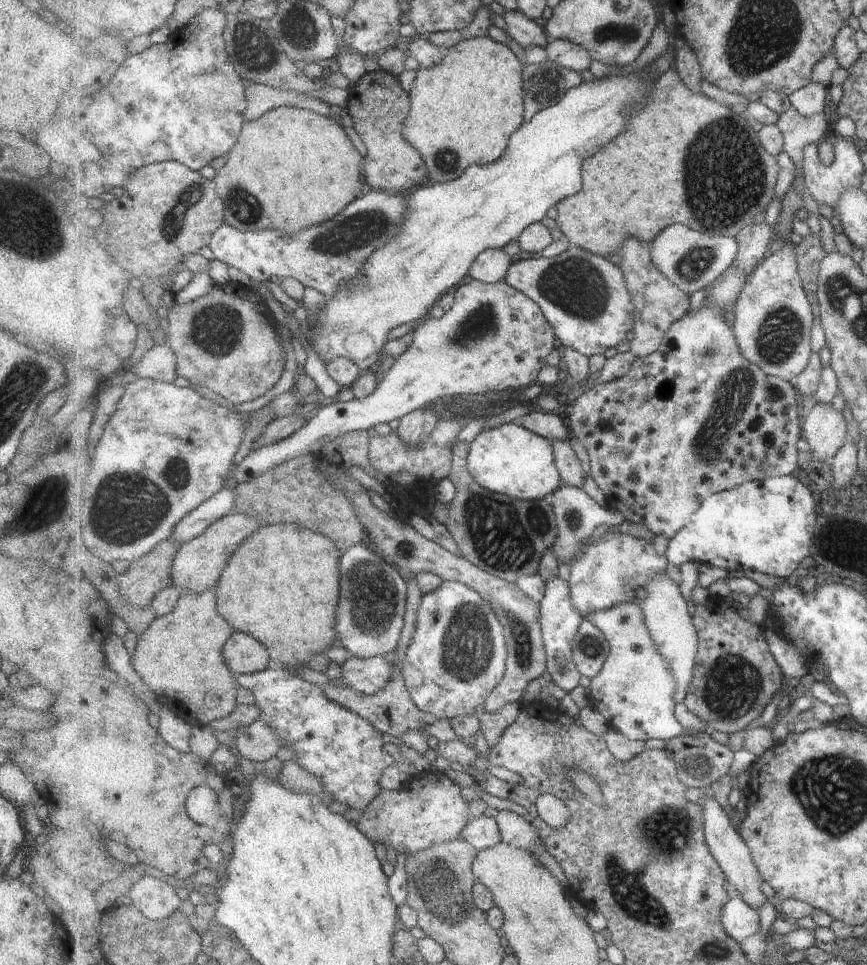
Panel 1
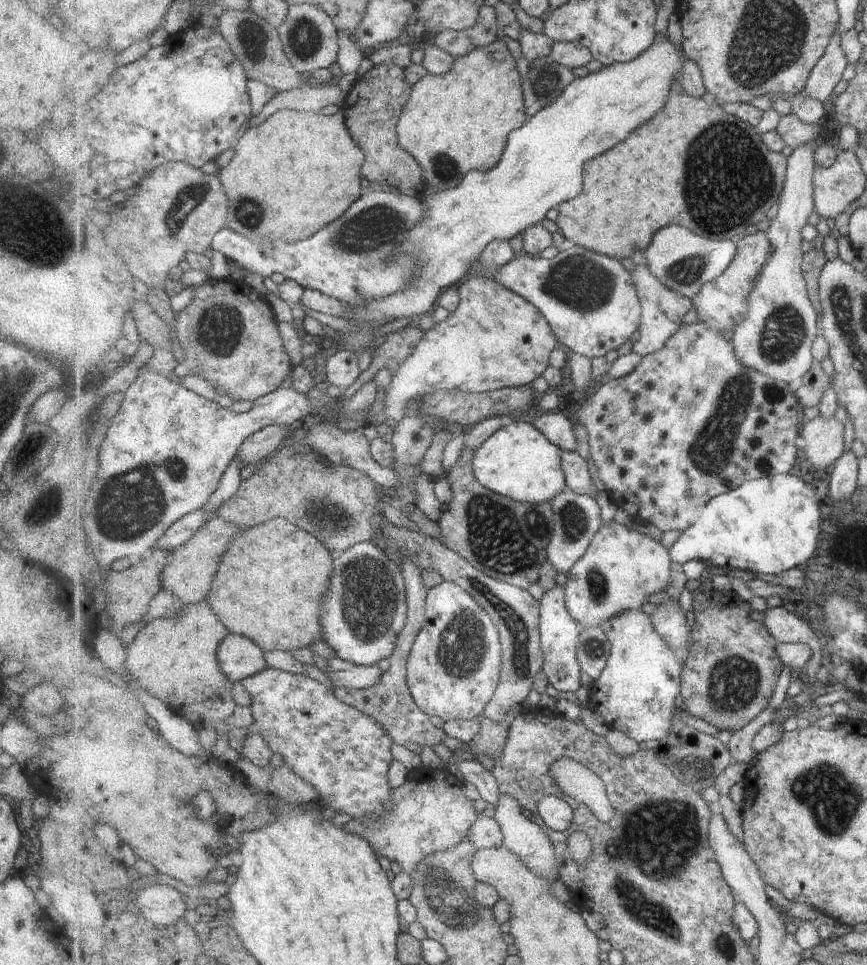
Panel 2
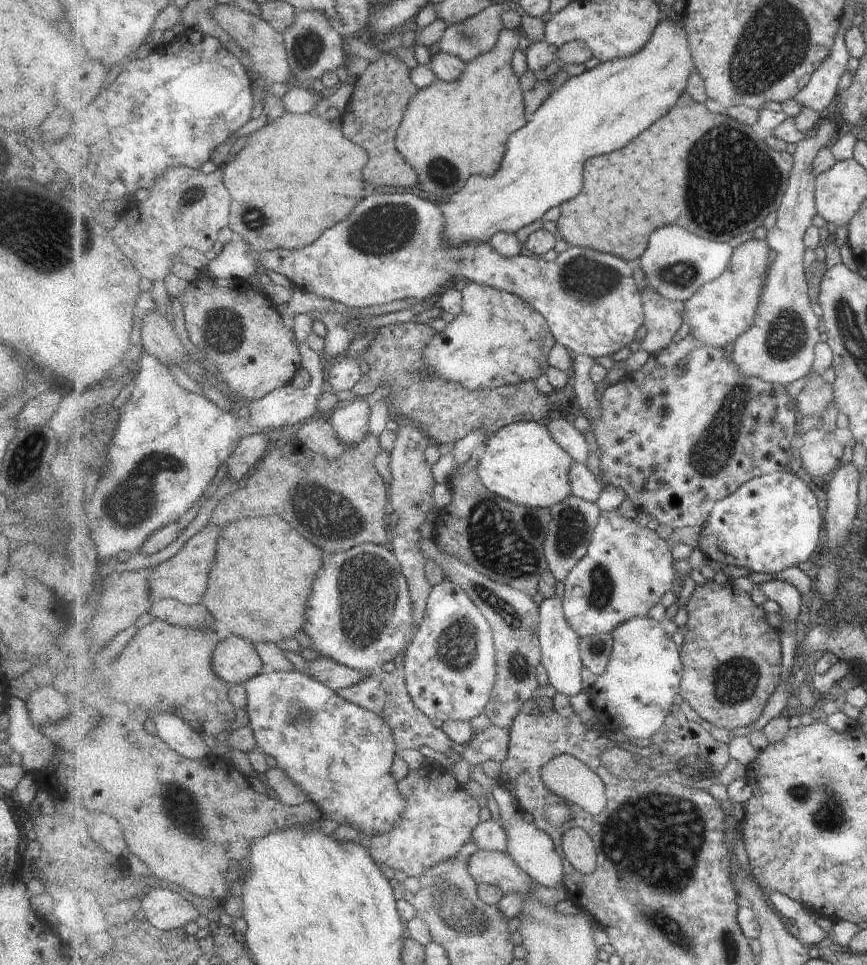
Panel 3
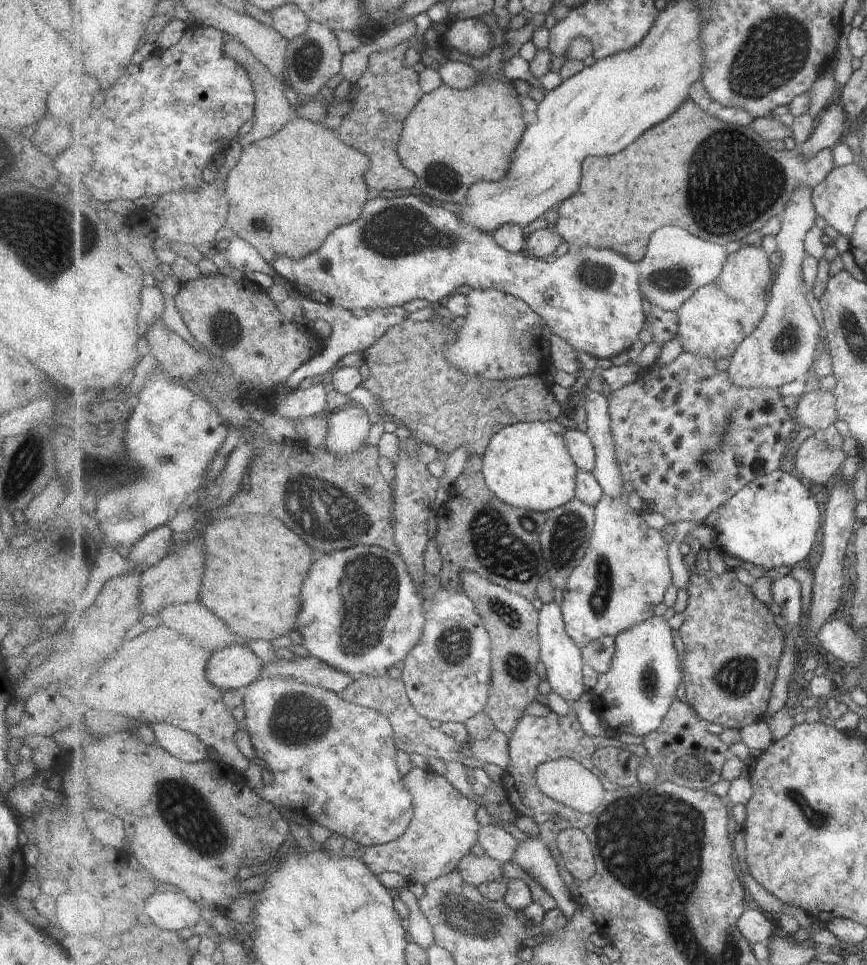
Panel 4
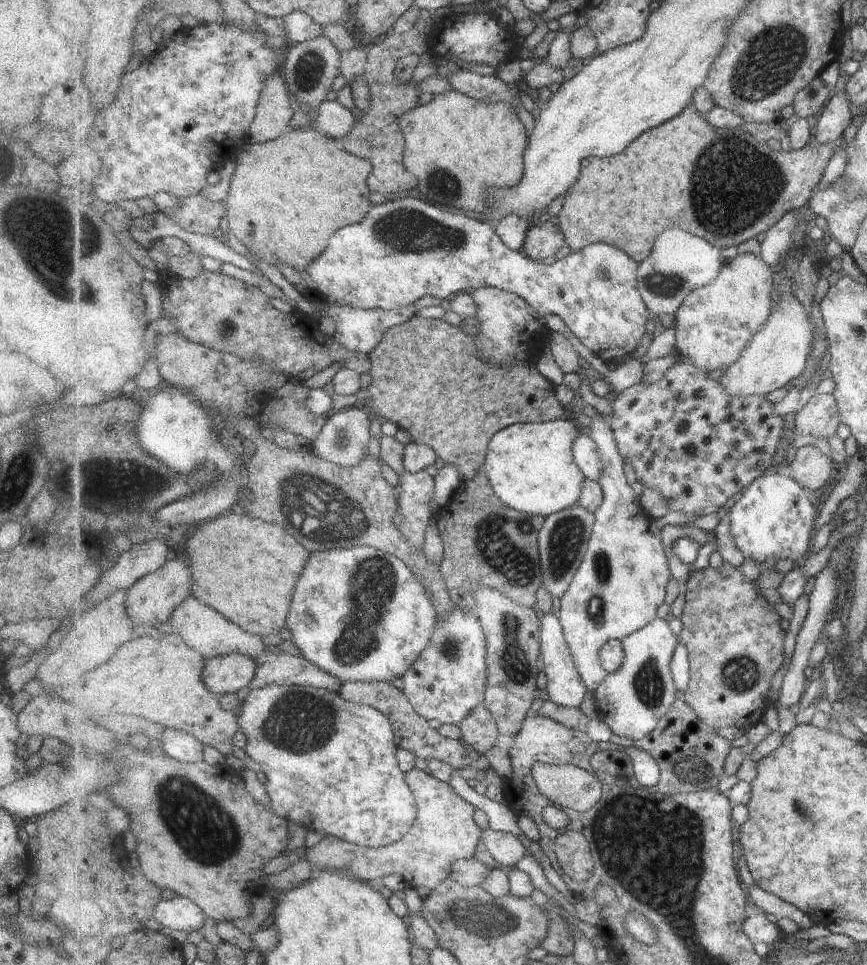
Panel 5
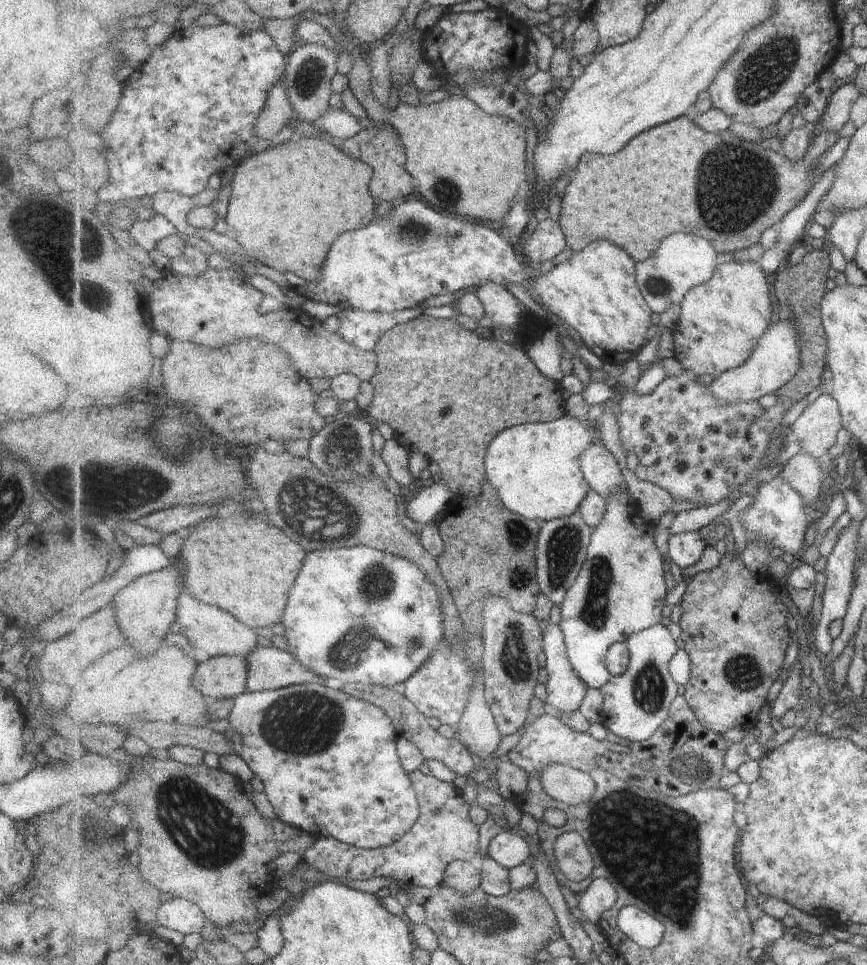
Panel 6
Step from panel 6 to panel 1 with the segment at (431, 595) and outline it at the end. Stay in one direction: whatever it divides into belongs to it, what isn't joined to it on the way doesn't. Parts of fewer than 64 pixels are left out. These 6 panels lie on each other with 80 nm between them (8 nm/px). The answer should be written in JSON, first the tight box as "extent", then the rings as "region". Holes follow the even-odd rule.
{"extent":[338,542,408,659],"region":[[[366,542],[341,554],[343,592],[339,600],[338,644],[358,659],[382,657],[398,647],[406,626],[408,584],[384,556],[367,548]]]}

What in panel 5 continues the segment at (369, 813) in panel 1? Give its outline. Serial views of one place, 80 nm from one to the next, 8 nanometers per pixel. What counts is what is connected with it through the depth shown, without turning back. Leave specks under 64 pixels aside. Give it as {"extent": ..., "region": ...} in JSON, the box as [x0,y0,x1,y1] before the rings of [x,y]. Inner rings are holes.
{"extent":[306,770,484,891],"region":[[[410,770],[406,773],[406,779],[414,789],[418,801],[418,819],[399,842],[372,849],[326,835],[321,842],[306,852],[312,872],[348,869],[351,875],[369,882],[379,880],[387,874],[399,874],[406,886],[424,886],[432,891],[440,882],[449,878],[451,869],[459,859],[477,857],[477,846],[482,841],[484,829],[477,826],[473,820],[476,806],[457,794],[451,783],[439,781],[423,770]]]}

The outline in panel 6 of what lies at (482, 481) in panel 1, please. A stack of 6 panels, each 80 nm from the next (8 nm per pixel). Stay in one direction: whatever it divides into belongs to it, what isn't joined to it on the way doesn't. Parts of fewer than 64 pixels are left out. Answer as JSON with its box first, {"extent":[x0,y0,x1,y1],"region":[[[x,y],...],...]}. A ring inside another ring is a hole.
{"extent":[485,415,596,523],"region":[[[570,415],[544,422],[525,423],[501,431],[490,444],[485,465],[489,482],[499,491],[502,501],[511,512],[520,514],[540,523],[563,517],[570,517],[580,510],[582,502],[590,494],[590,484],[582,471],[582,454],[596,440],[593,428],[596,425],[587,420],[577,419]]]}

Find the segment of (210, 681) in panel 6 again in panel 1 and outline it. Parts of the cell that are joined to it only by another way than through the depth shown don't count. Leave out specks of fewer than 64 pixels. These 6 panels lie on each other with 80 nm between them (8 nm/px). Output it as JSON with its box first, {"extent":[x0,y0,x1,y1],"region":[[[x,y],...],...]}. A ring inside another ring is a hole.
{"extent":[223,631,273,678],"region":[[[235,631],[227,640],[223,656],[236,678],[267,670],[273,662],[262,642],[241,631]]]}

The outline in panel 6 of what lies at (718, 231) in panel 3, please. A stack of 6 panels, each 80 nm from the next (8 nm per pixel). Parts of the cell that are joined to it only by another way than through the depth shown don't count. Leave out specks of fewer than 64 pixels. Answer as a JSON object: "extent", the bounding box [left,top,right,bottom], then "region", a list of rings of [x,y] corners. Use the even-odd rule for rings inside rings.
{"extent":[559,117,841,262],"region":[[[685,117],[663,123],[662,125],[650,128],[643,134],[637,135],[631,144],[627,144],[627,148],[623,148],[623,152],[617,152],[613,156],[599,156],[599,154],[583,155],[577,170],[573,172],[570,183],[567,188],[569,192],[562,198],[561,206],[559,208],[559,222],[562,226],[563,232],[566,236],[568,247],[575,252],[581,252],[583,246],[589,246],[593,240],[611,240],[615,244],[619,244],[621,248],[625,248],[635,262],[647,260],[651,258],[655,248],[659,248],[661,240],[673,232],[689,232],[689,234],[697,234],[701,238],[707,239],[718,251],[719,254],[723,252],[735,252],[735,250],[743,250],[749,246],[755,246],[761,242],[761,236],[767,228],[777,229],[781,224],[784,216],[789,214],[813,188],[812,182],[812,168],[818,161],[821,155],[824,155],[840,138],[841,134],[835,131],[827,131],[825,128],[818,129],[814,134],[813,141],[809,147],[806,157],[796,165],[791,164],[790,160],[781,153],[781,151],[772,151],[763,148],[759,143],[738,139],[737,136],[732,135],[727,131],[720,133],[708,133],[700,127],[697,127],[693,120],[687,120]]]}

